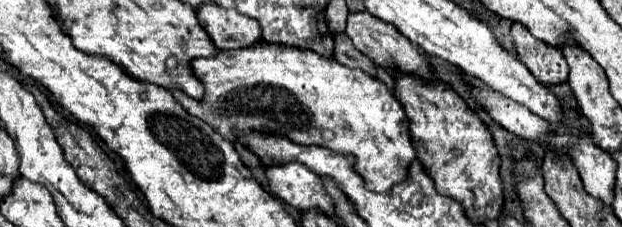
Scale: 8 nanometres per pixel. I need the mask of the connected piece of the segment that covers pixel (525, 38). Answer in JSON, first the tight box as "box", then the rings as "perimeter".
{"box":[511,23,569,85],"perimeter":[[[513,23],[511,37],[517,51],[517,59],[529,67],[533,77],[543,85],[553,85],[567,81],[569,67],[563,59],[563,53],[557,47],[549,47],[541,39],[535,39],[527,27]]]}

